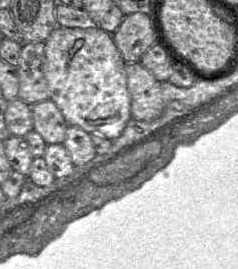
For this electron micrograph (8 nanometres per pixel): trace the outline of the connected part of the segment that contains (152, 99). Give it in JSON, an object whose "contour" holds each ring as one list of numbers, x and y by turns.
{"contour":[[140,62,126,64,126,74,131,118,139,121,157,118,163,111,161,83]]}

